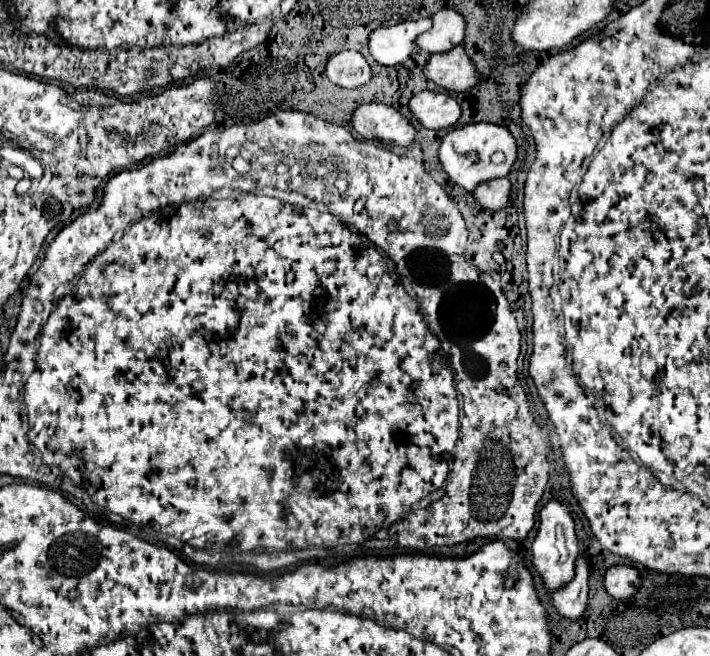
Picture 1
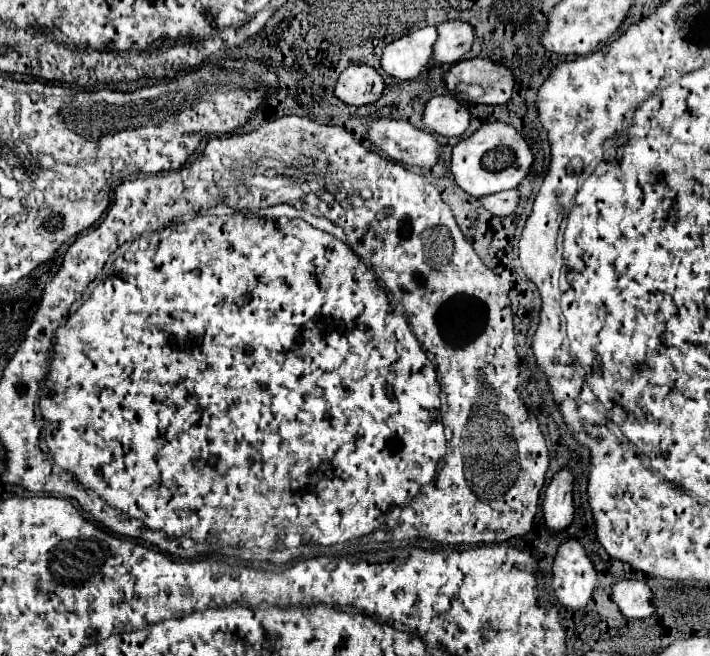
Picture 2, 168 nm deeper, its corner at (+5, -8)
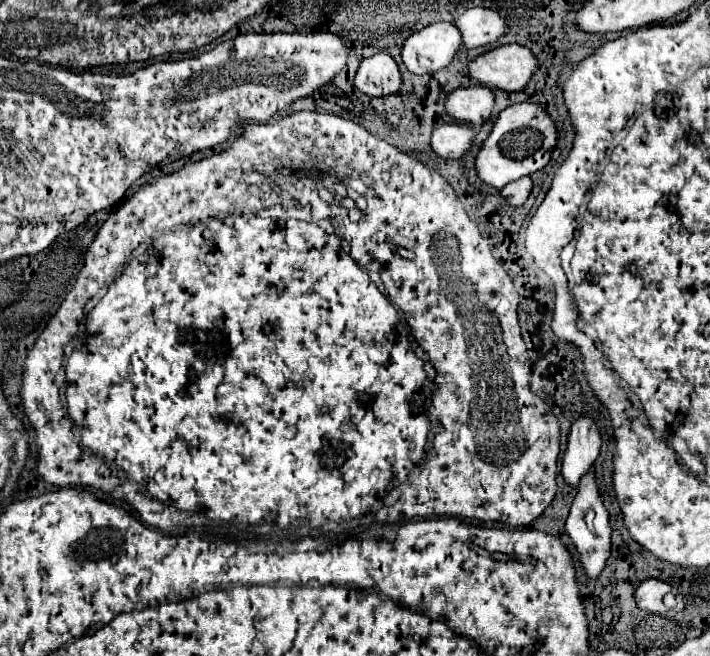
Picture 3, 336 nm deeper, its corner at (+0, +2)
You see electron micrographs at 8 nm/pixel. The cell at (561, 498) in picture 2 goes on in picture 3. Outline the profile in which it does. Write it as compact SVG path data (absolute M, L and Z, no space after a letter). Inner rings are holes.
M579 418L567 438L567 450L561 460L561 476L571 486L577 488L581 478L593 466L599 456L601 436L591 418Z

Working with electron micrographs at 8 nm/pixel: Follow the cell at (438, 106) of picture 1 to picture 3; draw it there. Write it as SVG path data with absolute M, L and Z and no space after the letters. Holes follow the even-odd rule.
M487 86L455 88L445 98L445 112L455 122L479 128L491 116L493 100L495 96Z

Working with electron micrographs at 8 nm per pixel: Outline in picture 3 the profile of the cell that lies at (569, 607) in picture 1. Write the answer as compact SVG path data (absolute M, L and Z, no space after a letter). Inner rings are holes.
M593 468L581 478L581 484L579 484L579 490L577 490L577 498L575 498L573 506L571 506L565 530L567 530L569 538L571 538L571 544L575 546L577 554L579 554L579 562L585 568L585 574L591 580L597 578L601 574L601 570L605 568L605 562L607 562L607 558L611 554L611 528L609 528L609 514L603 508L603 502L601 502L599 492L597 492L597 482L595 482L595 476L593 476ZM589 510L593 510L593 514L595 514L591 524L587 522Z

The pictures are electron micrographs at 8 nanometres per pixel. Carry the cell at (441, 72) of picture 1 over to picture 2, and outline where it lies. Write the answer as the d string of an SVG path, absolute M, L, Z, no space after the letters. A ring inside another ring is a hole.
M472 58L456 62L444 74L444 82L460 100L498 106L512 98L516 78L514 72L500 62Z

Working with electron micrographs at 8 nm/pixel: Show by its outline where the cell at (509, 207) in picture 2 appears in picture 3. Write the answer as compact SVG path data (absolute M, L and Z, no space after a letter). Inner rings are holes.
M529 176L519 178L517 182L511 182L511 184L503 186L499 192L501 192L501 196L505 198L507 204L511 204L511 206L521 206L521 204L527 200L529 192L531 192L531 178L529 178Z

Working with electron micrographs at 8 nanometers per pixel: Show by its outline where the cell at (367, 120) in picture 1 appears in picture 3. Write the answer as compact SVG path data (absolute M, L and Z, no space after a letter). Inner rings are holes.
M441 124L431 132L431 150L445 158L445 160L455 160L461 158L469 148L471 148L473 132L467 126L461 124Z

